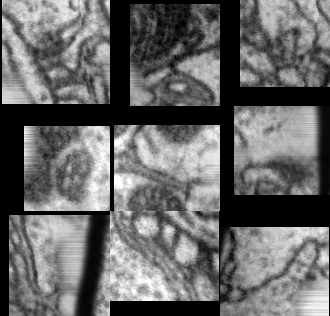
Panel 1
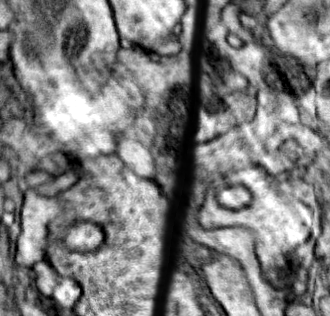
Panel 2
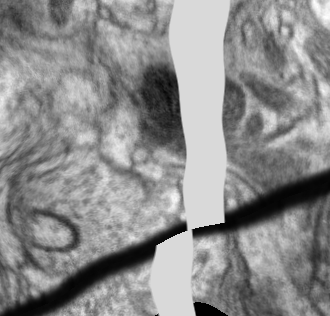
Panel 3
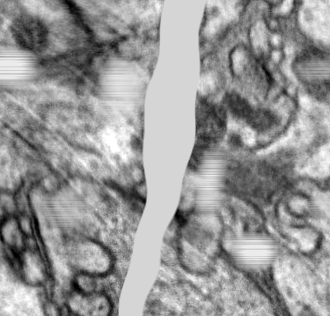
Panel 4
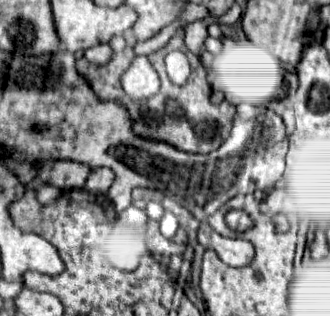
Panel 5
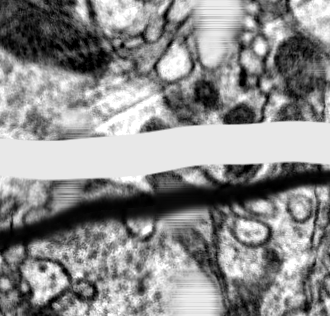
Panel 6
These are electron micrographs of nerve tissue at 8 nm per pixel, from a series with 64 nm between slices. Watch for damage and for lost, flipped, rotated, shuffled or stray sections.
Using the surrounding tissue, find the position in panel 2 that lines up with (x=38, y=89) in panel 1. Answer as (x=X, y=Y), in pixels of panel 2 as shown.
(x=269, y=308)

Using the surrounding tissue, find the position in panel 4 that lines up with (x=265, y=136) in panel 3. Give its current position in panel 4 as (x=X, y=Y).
(x=246, y=151)

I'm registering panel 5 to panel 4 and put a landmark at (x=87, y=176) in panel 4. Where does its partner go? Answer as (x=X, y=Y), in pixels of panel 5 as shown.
(x=54, y=183)

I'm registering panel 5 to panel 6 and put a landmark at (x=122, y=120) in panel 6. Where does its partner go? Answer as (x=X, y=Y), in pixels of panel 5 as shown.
(x=88, y=141)

